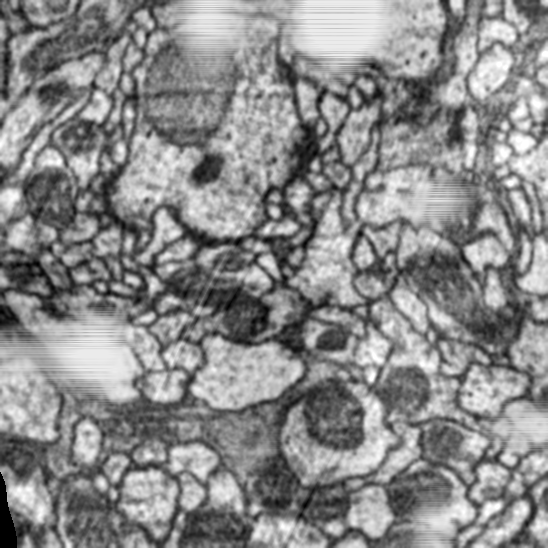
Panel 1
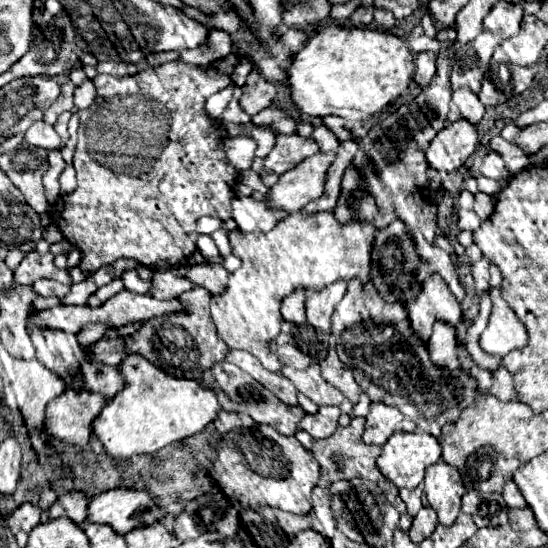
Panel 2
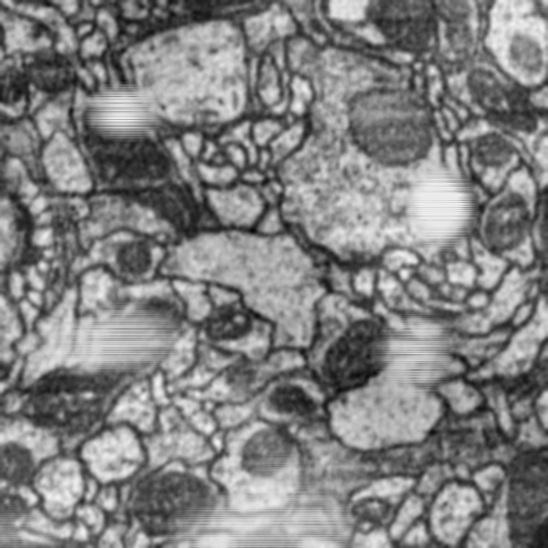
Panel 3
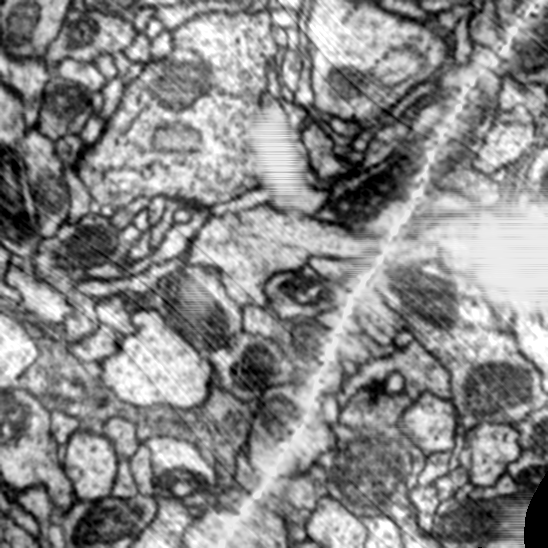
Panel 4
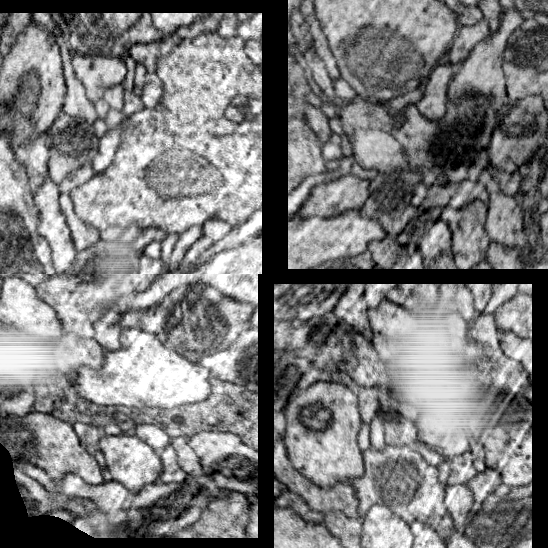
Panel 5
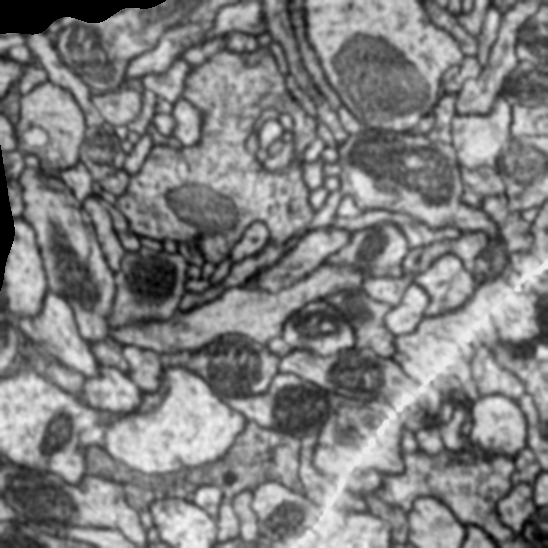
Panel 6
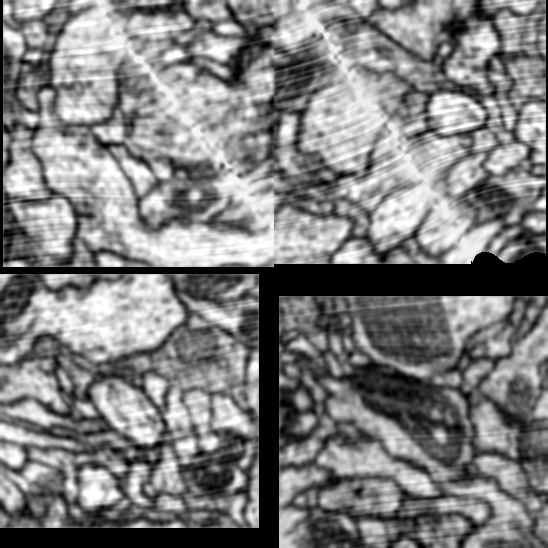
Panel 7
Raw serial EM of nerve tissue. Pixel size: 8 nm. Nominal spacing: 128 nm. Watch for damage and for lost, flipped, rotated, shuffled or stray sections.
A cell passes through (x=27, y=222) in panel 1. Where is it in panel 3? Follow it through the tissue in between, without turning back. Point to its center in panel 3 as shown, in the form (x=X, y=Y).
(x=516, y=283)

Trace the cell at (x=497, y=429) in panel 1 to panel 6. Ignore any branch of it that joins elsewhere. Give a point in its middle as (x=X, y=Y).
(x=527, y=469)

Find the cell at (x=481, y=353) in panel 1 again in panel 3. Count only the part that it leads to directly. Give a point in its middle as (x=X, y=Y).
(x=134, y=407)

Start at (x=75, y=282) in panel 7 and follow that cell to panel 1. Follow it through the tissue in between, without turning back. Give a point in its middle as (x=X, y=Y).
(x=164, y=388)

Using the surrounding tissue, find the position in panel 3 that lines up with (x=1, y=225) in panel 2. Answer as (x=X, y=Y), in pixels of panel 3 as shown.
(x=520, y=225)

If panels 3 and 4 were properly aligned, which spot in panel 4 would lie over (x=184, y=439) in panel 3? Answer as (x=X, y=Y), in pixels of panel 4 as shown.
(x=368, y=401)

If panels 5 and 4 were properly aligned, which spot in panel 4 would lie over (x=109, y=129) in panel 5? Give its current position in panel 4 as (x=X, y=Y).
(x=109, y=88)

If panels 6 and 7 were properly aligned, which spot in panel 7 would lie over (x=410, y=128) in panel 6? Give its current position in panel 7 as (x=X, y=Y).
(x=424, y=379)

